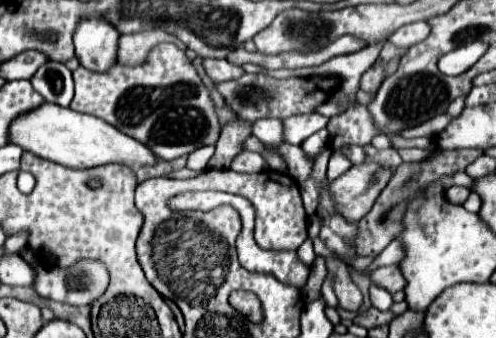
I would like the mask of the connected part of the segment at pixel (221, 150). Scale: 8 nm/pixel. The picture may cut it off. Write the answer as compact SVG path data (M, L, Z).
M235 118L231 124L227 124L219 136L217 150L209 160L209 168L229 168L231 160L241 152L241 142L247 136L251 136L251 124L243 122L241 118Z

